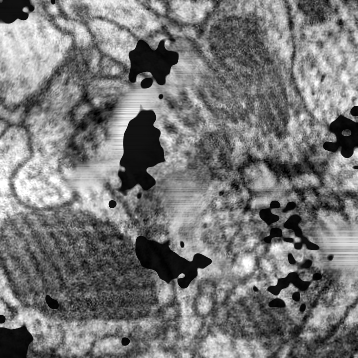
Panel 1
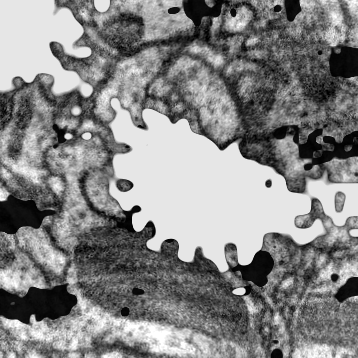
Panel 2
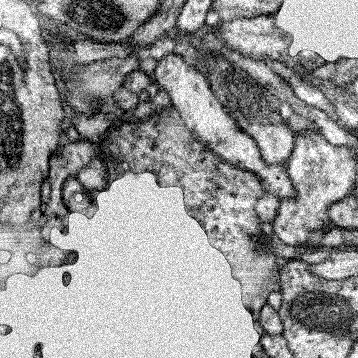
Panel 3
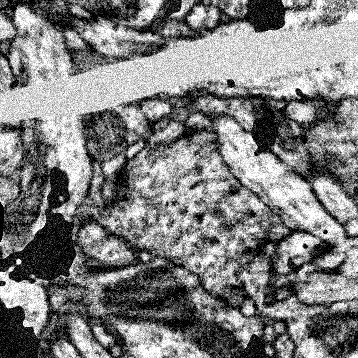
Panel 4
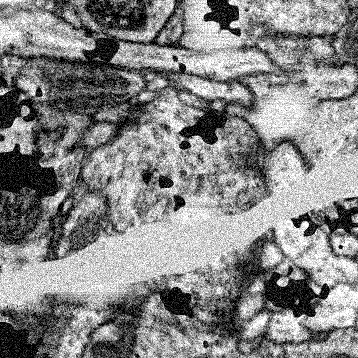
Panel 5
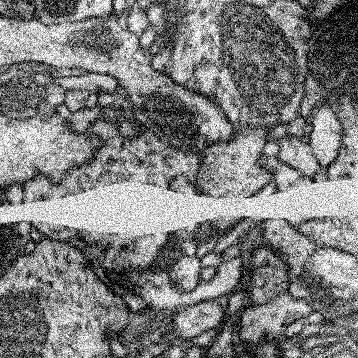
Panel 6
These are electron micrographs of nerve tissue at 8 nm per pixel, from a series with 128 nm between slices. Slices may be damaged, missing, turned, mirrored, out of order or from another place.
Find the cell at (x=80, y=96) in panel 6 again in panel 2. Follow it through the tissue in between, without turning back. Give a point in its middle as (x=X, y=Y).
(x=160, y=88)

